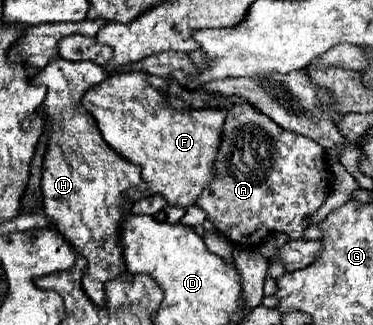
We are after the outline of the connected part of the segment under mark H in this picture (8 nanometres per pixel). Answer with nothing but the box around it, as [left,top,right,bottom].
[33,58,141,306]

